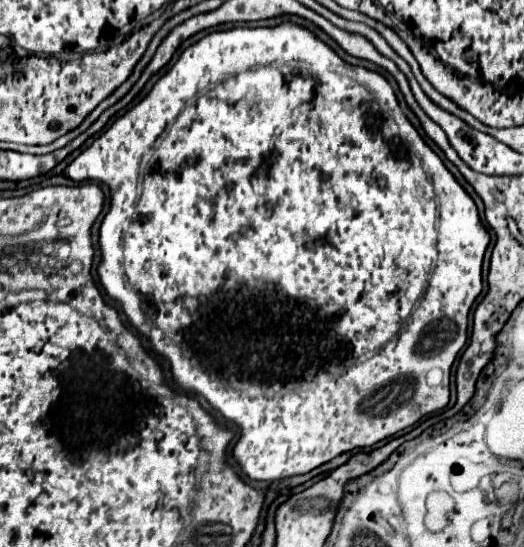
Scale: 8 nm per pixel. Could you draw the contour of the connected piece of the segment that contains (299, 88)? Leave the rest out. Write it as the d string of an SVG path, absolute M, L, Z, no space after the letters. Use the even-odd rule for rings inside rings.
M282 22L270 28L238 26L232 30L206 34L178 56L176 64L154 84L154 88L138 102L138 106L116 118L112 126L100 134L100 138L96 138L76 160L72 160L64 174L75 182L102 180L110 188L110 212L102 220L98 238L102 256L98 264L100 284L110 298L120 302L130 324L148 338L152 350L166 358L176 386L184 392L204 396L206 402L226 422L240 428L240 438L232 448L232 456L250 480L274 482L296 474L308 474L338 454L372 446L378 440L394 436L406 426L416 424L422 416L442 410L448 404L450 368L468 338L470 306L482 292L482 262L490 244L490 234L479 218L474 200L402 114L387 79L378 72L346 64L312 30L294 22ZM164 128L168 128L168 132L152 154L156 162L152 162L154 166L146 166L140 182L140 160L154 144L154 140L164 132Z

